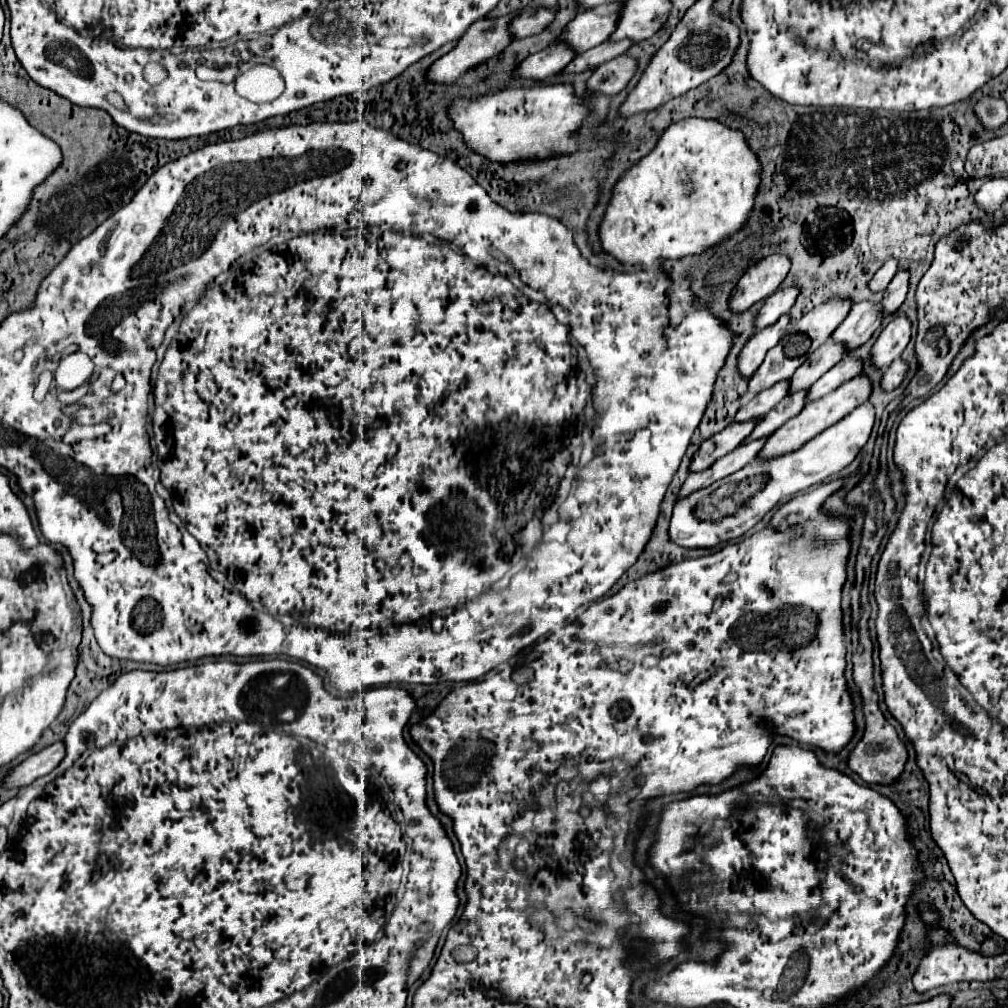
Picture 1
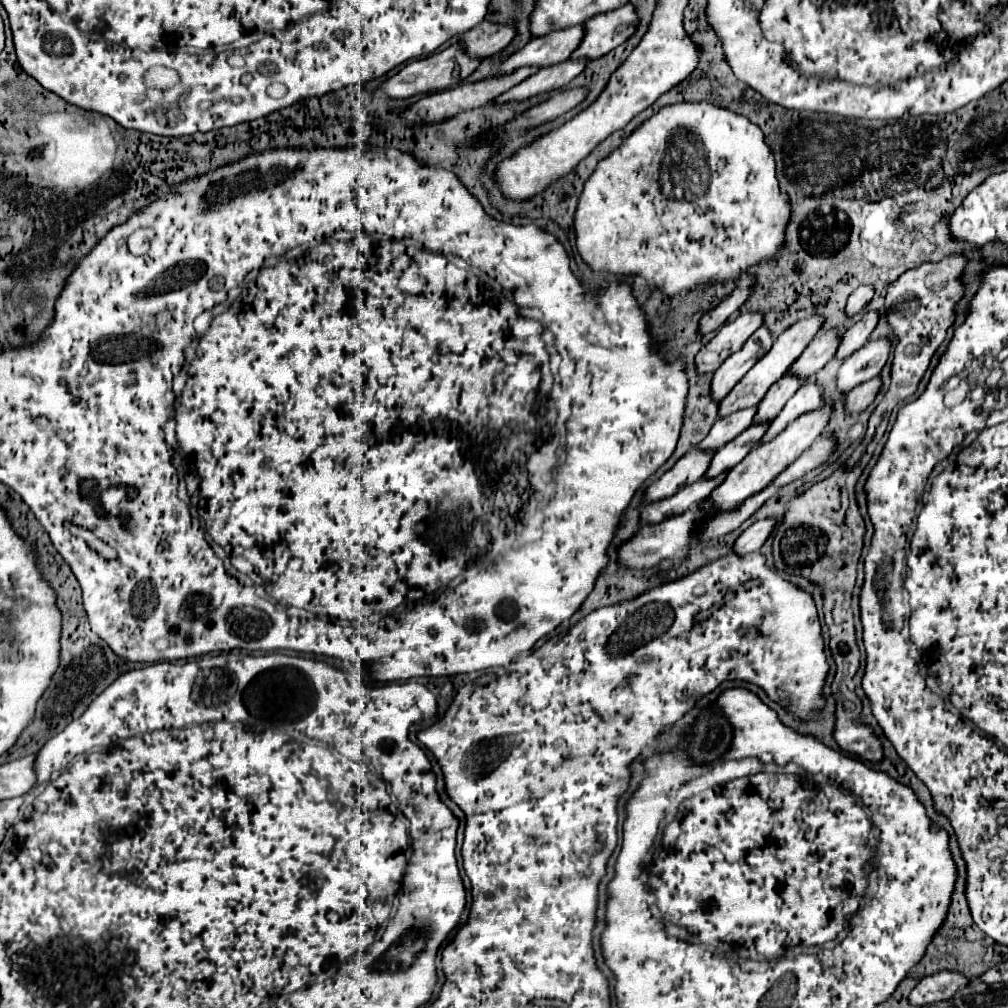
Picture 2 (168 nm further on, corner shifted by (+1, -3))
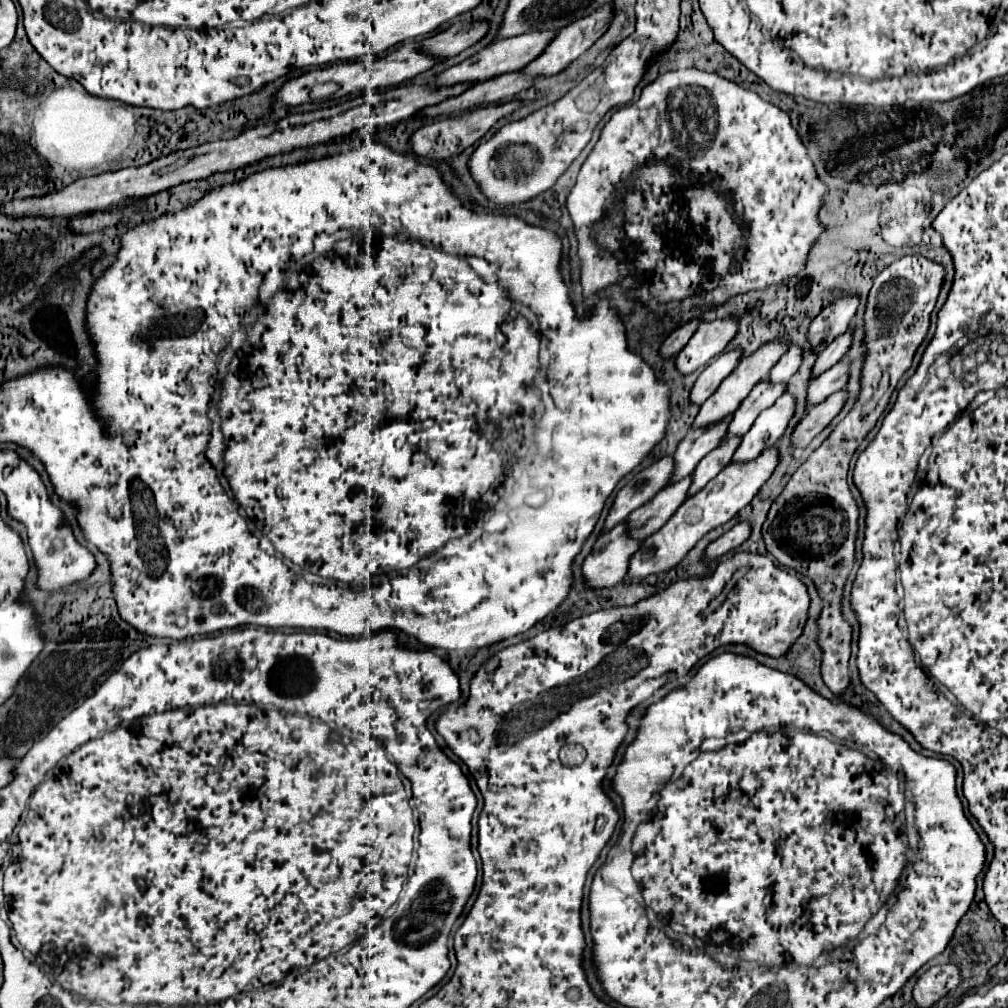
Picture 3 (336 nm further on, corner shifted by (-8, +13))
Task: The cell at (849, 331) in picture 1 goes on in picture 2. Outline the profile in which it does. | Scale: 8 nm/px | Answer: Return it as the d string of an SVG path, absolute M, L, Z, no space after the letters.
M832 328L832 332L816 336L802 356L792 364L790 372L798 378L808 378L824 368L836 356L836 340L840 340L840 332L844 332L844 328Z

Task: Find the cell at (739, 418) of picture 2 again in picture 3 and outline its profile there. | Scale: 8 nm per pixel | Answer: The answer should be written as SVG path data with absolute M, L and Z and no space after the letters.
M727 416L721 424L699 428L699 430L691 428L687 432L687 436L681 440L681 444L677 446L677 450L673 454L673 460L677 464L677 468L673 472L673 482L679 482L679 480L683 480L683 476L689 476L695 470L695 466L699 464L699 460L717 448L717 444L721 442L721 438L727 430L729 418L731 416Z

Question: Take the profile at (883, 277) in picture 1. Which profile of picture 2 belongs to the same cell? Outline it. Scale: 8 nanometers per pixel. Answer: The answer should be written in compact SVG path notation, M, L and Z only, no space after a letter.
M862 284L860 288L856 288L850 298L848 298L848 304L846 304L846 314L848 316L856 316L858 312L862 312L866 308L866 304L872 300L874 296L874 286L870 284Z

